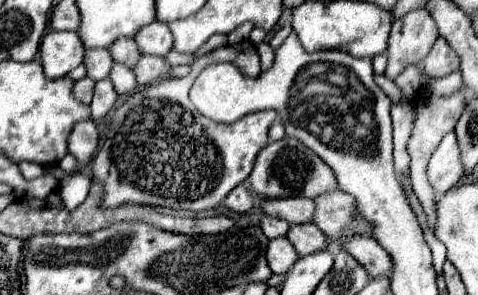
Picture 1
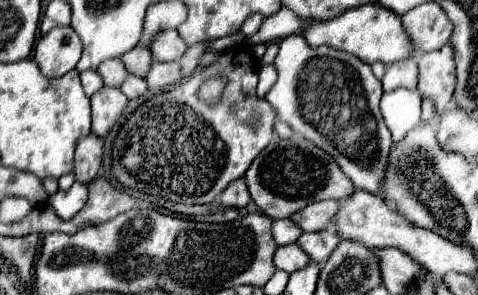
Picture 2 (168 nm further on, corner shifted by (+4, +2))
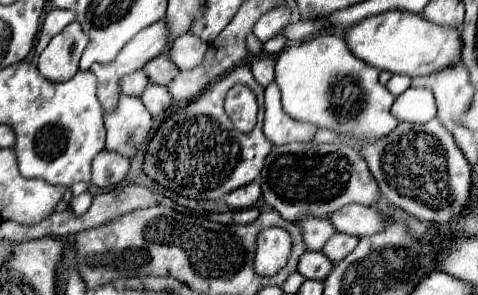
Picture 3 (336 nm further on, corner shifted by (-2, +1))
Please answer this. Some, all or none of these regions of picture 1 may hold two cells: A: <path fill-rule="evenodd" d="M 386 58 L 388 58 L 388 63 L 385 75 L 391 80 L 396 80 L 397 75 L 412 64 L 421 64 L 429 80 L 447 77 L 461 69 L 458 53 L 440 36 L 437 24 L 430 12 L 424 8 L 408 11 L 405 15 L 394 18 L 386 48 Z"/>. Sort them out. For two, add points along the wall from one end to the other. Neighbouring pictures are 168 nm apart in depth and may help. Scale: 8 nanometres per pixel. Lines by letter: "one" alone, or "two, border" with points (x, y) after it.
A: two, border (440, 36), (421, 60), (421, 63)

